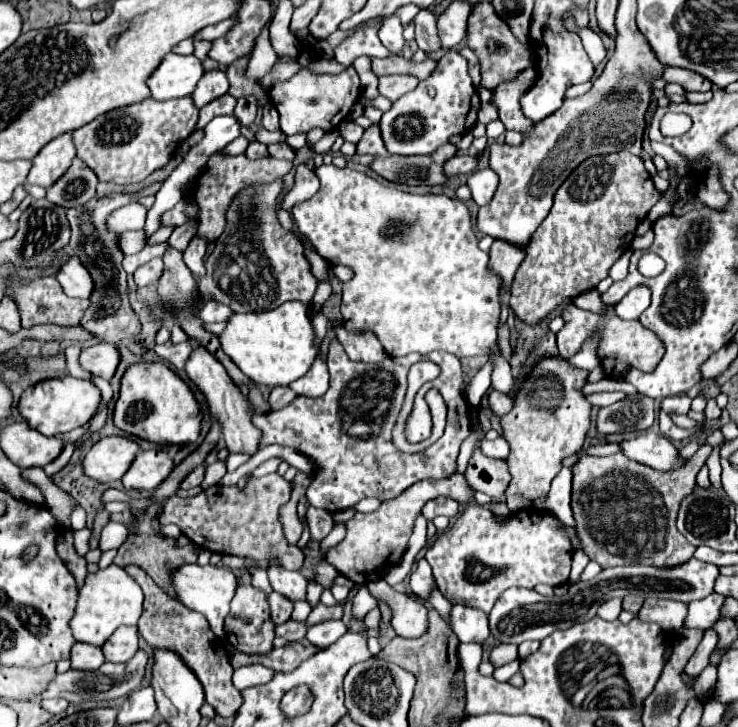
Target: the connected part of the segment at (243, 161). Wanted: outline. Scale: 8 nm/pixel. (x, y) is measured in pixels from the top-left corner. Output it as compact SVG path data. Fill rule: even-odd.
M218 153L212 155L206 169L200 173L198 189L190 193L192 199L198 201L198 205L200 205L198 235L206 237L208 241L218 239L220 233L226 229L226 211L230 209L234 197L238 197L238 193L242 189L246 189L250 185L264 185L264 183L276 181L276 179L284 177L290 169L292 169L292 161L284 161L284 159L276 159L276 157L250 161L244 155L238 155L238 157L222 157Z

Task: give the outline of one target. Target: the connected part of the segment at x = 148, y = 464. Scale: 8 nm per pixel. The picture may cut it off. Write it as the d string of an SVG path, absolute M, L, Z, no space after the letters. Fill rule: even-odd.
M148 449L140 451L134 459L134 465L124 473L122 485L126 491L154 491L172 471L174 463L162 449Z

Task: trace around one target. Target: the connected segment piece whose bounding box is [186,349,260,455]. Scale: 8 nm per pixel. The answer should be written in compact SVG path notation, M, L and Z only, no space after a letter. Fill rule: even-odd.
M196 349L196 351L192 351L192 355L190 355L188 363L186 363L186 375L202 391L202 395L204 395L204 399L208 403L212 421L220 423L222 437L226 441L228 451L230 453L250 453L250 455L254 455L258 451L260 433L250 421L248 401L242 399L242 393L240 393L238 385L230 379L230 375L222 367L222 363L216 361L206 349Z

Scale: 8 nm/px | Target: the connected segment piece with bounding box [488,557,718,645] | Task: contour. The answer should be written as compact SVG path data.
M690 559L682 565L674 565L674 569L662 569L654 565L628 565L628 567L612 567L604 569L590 581L578 581L568 587L568 593L562 597L544 597L534 589L510 587L502 593L494 609L490 611L490 633L498 643L514 643L520 645L526 639L542 641L556 629L568 629L574 623L588 621L596 615L596 609L612 599L624 595L638 595L638 597L658 597L658 599L676 599L676 601L696 601L704 599L714 589L714 579L718 577L718 567L712 563L704 563L698 559Z

